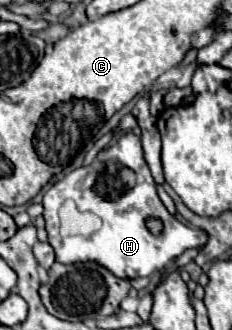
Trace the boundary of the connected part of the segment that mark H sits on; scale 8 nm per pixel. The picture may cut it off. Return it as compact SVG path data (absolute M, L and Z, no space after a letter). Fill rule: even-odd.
M122 132L116 136L114 144L100 150L98 156L90 166L76 168L70 172L64 180L50 186L50 190L44 194L42 200L44 206L44 220L46 220L46 232L48 232L48 244L56 252L56 262L60 264L76 264L76 262L96 262L110 270L118 278L138 278L138 276L150 276L154 270L162 270L168 266L176 256L180 256L188 248L204 246L208 240L208 234L198 228L190 228L182 222L178 222L162 204L162 200L156 194L156 184L150 174L150 168L142 156L142 144L140 138L132 132ZM122 166L128 166L136 174L136 184L132 188L124 188L118 172ZM106 182L104 188L114 190L116 184L124 188L120 198L108 200L96 192L96 184ZM66 198L72 198L80 212L92 212L102 220L102 226L98 232L90 236L60 236L60 218L58 208ZM156 216L164 222L164 230L160 236L152 236L146 228L146 218Z

